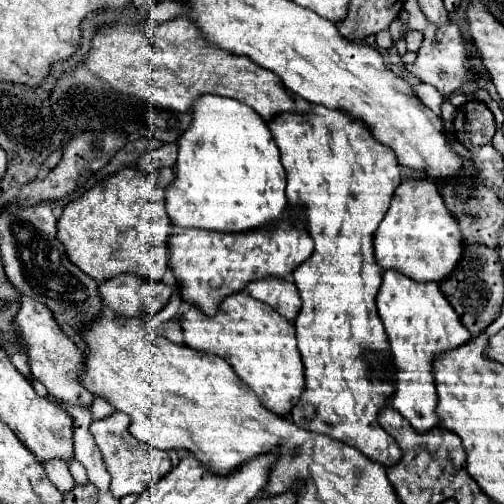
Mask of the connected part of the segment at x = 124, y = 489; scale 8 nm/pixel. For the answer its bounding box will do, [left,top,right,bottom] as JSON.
[89,411,172,499]

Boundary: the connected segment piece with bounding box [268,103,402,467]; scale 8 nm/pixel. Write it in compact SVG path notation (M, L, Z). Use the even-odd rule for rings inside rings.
M310 103L306 113L280 113L268 121L268 127L274 135L274 141L282 155L282 165L288 175L286 197L290 205L306 207L306 229L314 239L312 255L294 271L294 283L300 291L302 307L294 321L298 349L304 363L306 387L290 411L292 421L308 431L328 435L336 441L342 441L366 457L390 467L400 461L400 447L378 425L378 411L384 407L384 399L392 395L394 385L382 383L382 377L370 367L364 353L380 351L388 355L388 339L382 327L382 321L376 311L376 293L382 283L384 269L374 259L372 237L376 227L380 225L384 213L390 207L390 199L400 185L400 165L392 149L380 143L372 131L362 121L352 119L340 109L328 109L318 103Z

